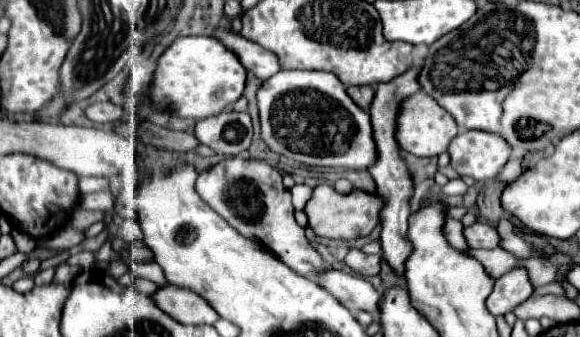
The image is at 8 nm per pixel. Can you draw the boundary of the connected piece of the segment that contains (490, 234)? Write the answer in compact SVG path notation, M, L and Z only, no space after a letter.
M473 222L471 226L463 228L463 236L471 248L497 248L499 246L499 234L495 226L489 226L485 222Z

